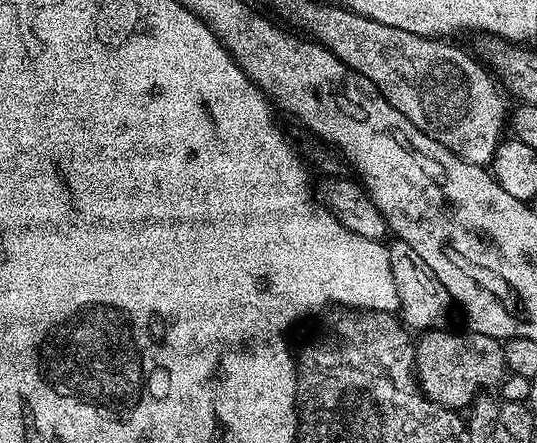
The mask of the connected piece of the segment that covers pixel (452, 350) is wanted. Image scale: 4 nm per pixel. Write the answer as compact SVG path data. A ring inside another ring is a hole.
M435 329L432 331L423 331L417 336L418 339L412 343L412 370L416 376L417 390L421 391L427 399L436 407L446 407L449 411L457 412L458 407L462 409L469 408L474 398L479 395L486 387L497 388L502 380L506 378L508 372L504 353L502 352L502 343L499 340L488 337L487 335L478 335L478 351L462 335L457 335L451 329Z

